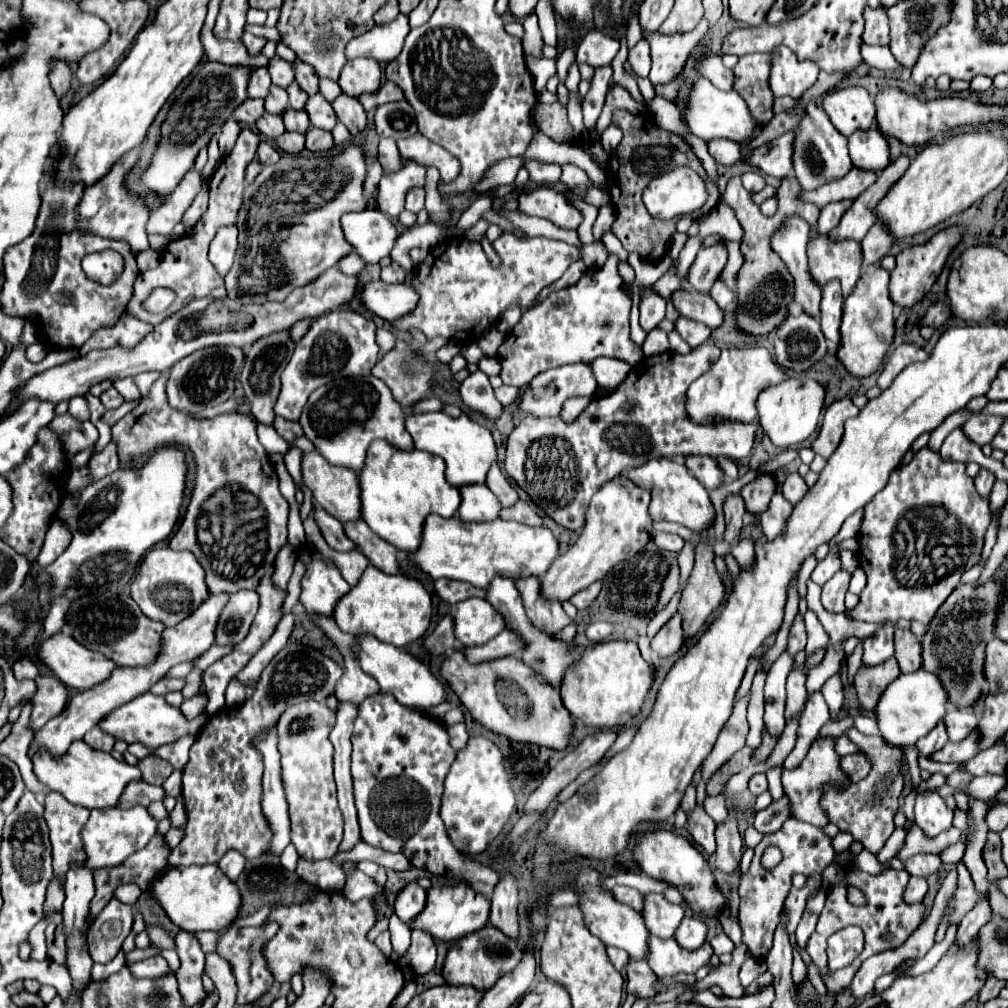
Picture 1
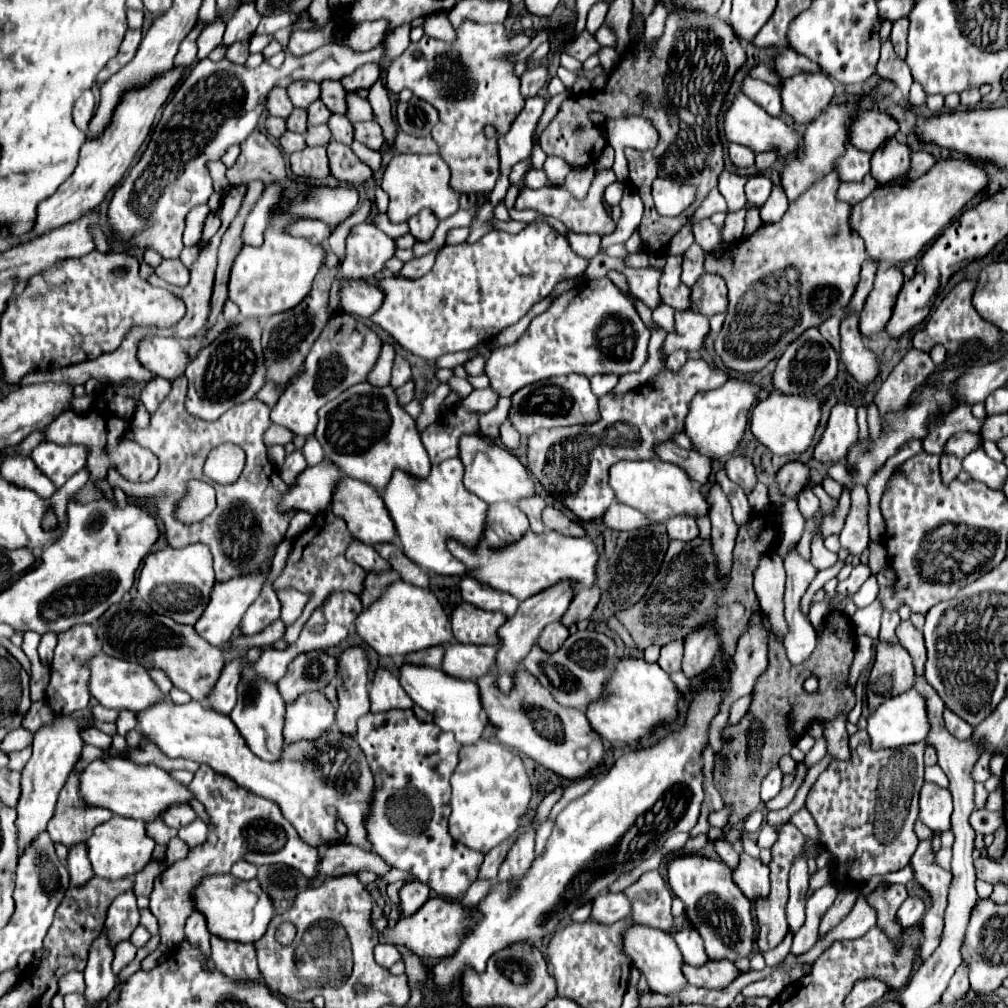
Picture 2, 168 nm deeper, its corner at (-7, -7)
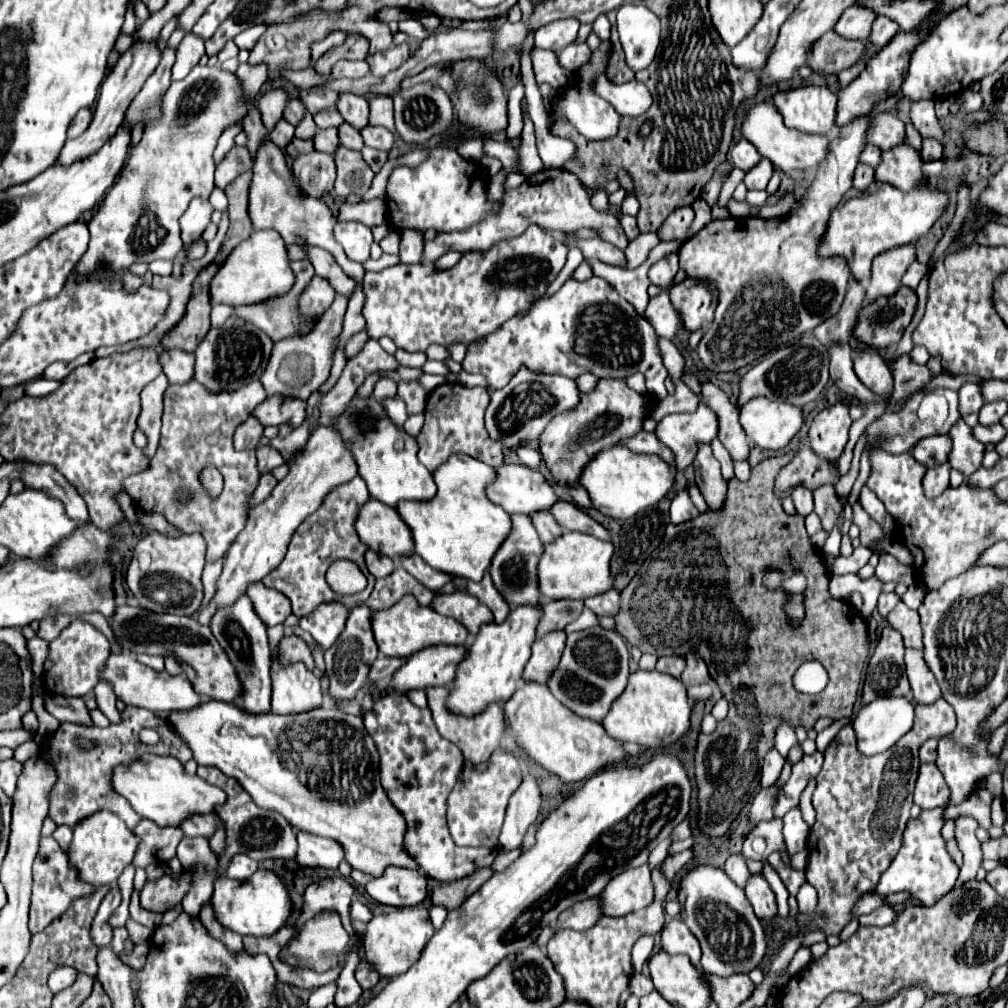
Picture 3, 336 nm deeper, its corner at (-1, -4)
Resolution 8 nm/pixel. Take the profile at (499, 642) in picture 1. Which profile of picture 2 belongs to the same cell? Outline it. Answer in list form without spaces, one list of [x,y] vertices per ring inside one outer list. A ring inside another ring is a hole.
[[[450,644],[444,650],[442,672],[462,680],[476,680],[486,672],[494,670],[498,646],[472,646],[472,644]]]

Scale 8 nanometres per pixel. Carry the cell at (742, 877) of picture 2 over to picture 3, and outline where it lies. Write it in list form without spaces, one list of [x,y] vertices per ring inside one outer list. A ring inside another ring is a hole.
[[[752,873],[748,883],[744,885],[744,893],[748,897],[748,901],[754,907],[754,913],[760,919],[772,919],[776,915],[776,897],[774,891],[770,889],[768,881],[760,875],[760,873]]]

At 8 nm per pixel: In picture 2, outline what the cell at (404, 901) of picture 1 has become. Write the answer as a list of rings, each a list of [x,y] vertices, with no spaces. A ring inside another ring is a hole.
[[[410,880],[406,882],[400,890],[398,890],[398,898],[400,898],[400,908],[404,916],[414,914],[426,900],[428,900],[430,888],[424,886],[420,880]]]

